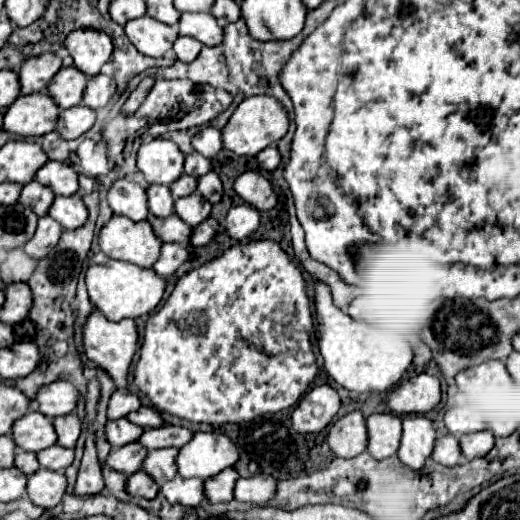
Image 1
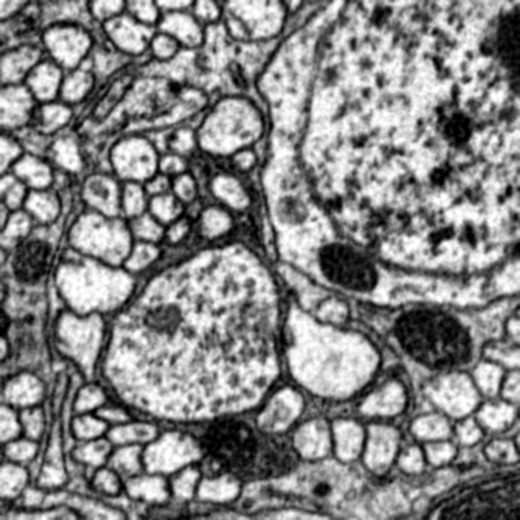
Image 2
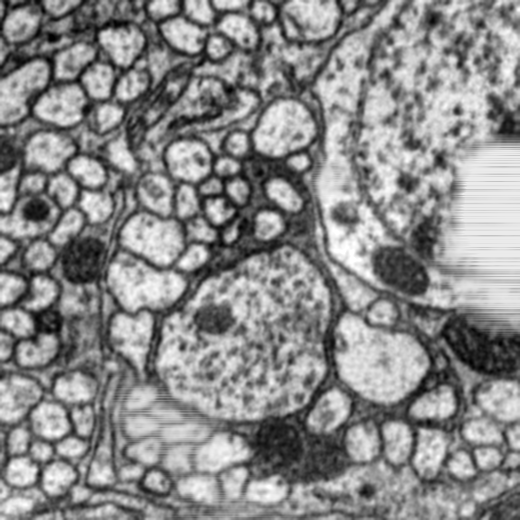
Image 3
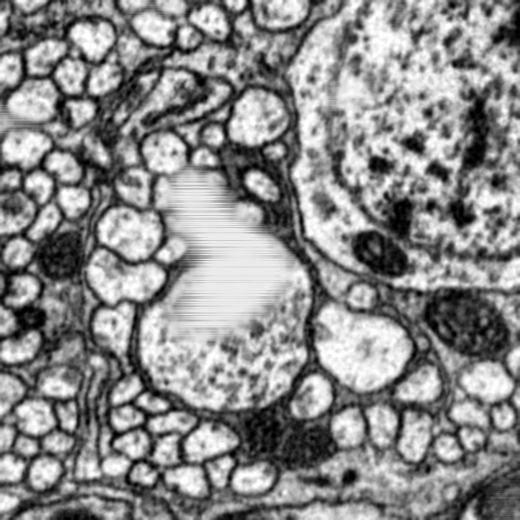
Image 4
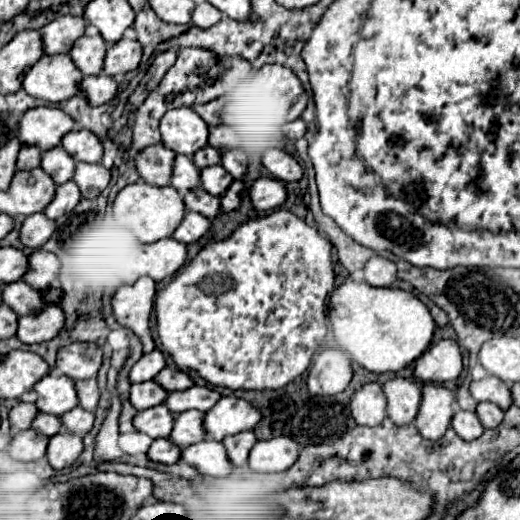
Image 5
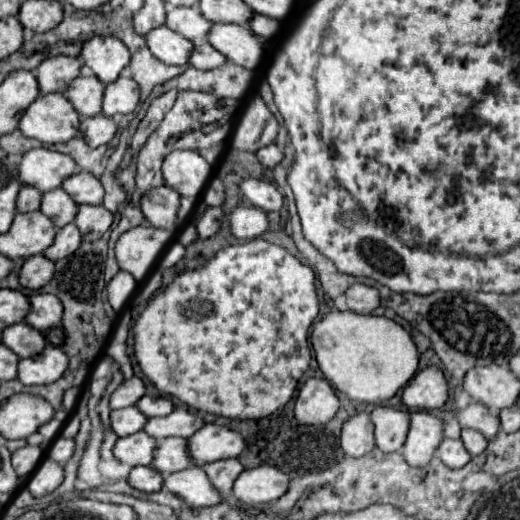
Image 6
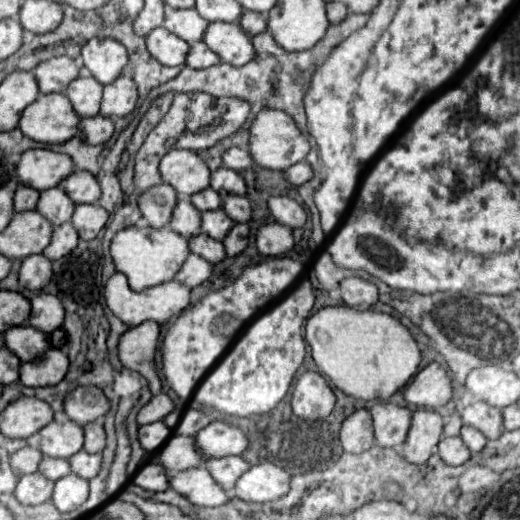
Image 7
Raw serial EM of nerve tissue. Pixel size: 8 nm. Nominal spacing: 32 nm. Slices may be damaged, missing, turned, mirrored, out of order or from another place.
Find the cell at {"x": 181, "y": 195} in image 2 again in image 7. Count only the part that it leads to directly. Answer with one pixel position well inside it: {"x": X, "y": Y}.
{"x": 239, "y": 207}

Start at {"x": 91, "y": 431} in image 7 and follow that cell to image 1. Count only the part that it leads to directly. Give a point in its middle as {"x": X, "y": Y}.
{"x": 69, "y": 426}

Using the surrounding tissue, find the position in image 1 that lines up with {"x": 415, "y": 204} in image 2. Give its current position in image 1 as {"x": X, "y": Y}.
{"x": 444, "y": 197}

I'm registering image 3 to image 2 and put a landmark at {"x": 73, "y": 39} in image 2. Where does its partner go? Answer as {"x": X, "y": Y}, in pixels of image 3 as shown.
{"x": 126, "y": 38}

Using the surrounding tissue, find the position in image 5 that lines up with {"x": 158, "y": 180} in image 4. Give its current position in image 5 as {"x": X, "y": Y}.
{"x": 175, "y": 158}

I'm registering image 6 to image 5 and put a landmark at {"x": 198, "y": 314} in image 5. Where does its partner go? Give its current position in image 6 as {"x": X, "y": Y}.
{"x": 173, "y": 340}

